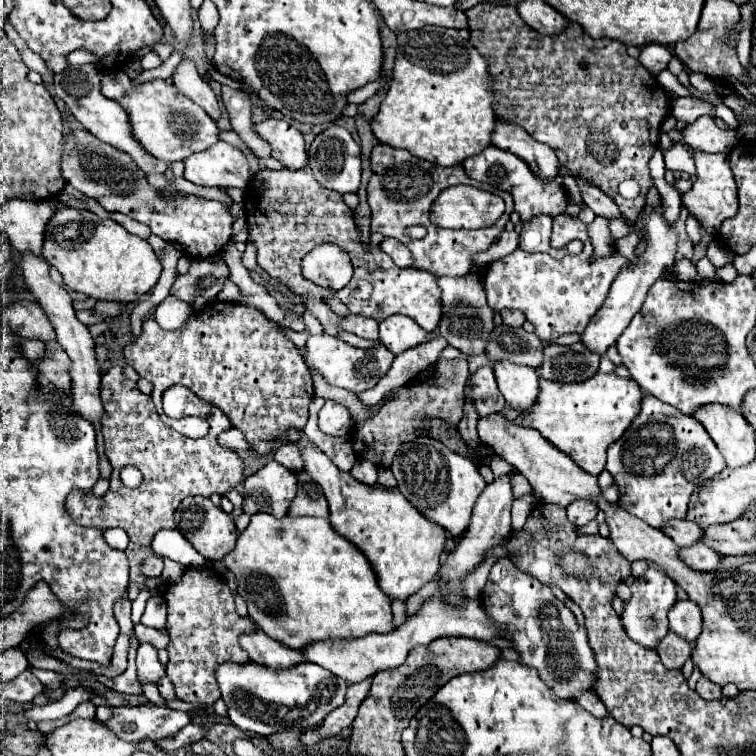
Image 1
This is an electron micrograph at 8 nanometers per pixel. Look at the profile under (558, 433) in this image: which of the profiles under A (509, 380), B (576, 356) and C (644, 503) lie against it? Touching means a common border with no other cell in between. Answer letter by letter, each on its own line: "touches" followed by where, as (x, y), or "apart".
A: touches (533, 402)
B: touches (567, 383)
C: touches (625, 430)

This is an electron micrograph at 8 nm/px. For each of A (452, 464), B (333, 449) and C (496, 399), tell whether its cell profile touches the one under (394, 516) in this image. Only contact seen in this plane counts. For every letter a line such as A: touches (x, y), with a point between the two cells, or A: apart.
A: touches (421, 512)
B: touches (331, 459)
C: apart

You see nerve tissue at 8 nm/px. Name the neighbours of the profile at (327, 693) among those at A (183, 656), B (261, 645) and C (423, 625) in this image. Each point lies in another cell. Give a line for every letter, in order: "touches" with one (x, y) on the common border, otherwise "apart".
A: touches (217, 666)
B: touches (274, 667)
C: touches (329, 671)

